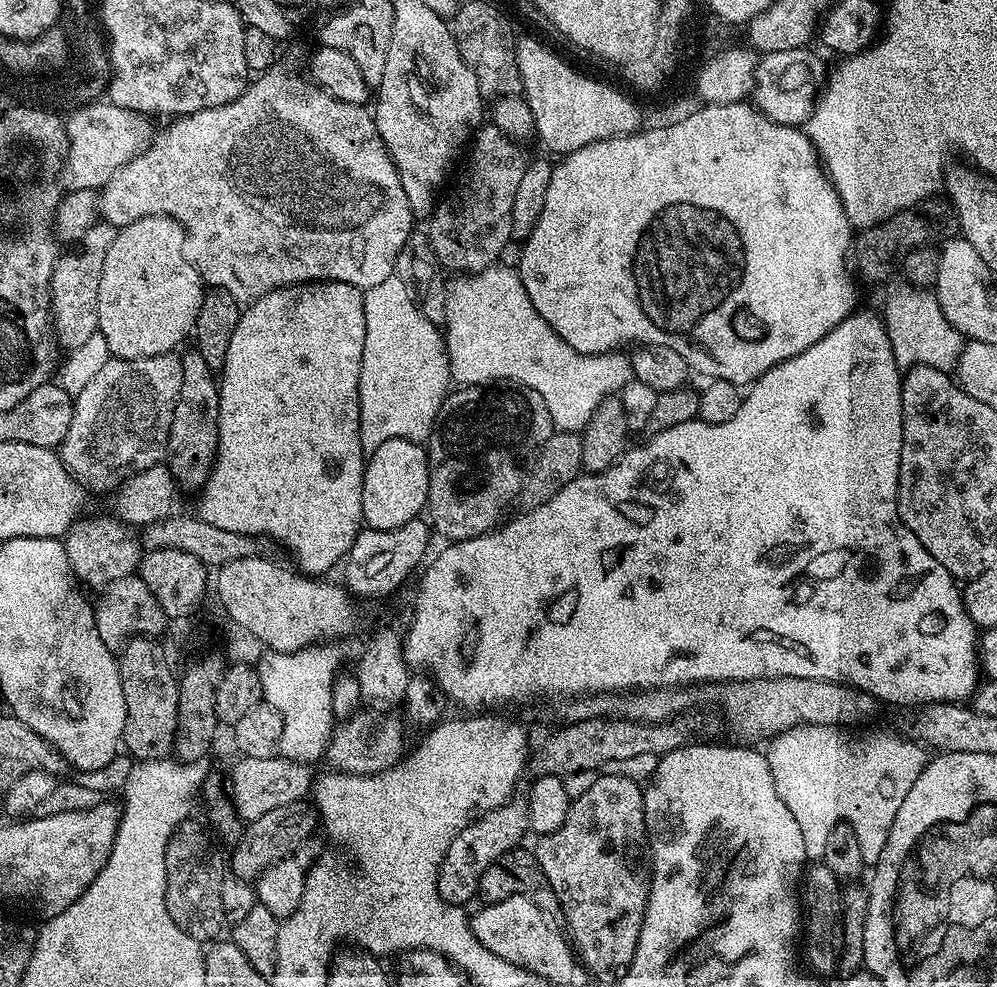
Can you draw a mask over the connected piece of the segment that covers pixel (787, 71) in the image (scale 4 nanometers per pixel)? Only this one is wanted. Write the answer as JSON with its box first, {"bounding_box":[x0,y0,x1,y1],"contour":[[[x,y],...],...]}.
{"bounding_box":[751,47,826,126],"contour":[[[811,47],[765,52],[757,59],[751,103],[768,120],[800,126],[807,121],[812,107],[826,83],[824,60]]]}

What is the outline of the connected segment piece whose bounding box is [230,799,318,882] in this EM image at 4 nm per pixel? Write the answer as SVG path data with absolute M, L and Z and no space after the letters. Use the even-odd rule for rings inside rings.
M307 799L278 806L278 810L266 810L262 818L247 821L246 827L235 841L237 844L232 858L230 854L231 875L237 880L255 881L256 877L262 875L274 862L292 858L298 844L317 831L316 824L318 828L317 809Z

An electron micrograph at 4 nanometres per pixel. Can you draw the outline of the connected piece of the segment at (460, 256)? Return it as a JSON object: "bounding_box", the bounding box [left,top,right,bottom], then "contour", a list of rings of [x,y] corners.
{"bounding_box":[426,122,530,274],"contour":[[[491,122],[485,123],[483,127],[475,133],[474,139],[470,144],[470,151],[466,156],[466,160],[468,158],[468,165],[465,166],[464,173],[461,174],[460,181],[456,184],[456,189],[454,189],[445,200],[443,197],[443,199],[436,204],[435,211],[432,212],[430,216],[430,222],[432,222],[432,225],[430,225],[429,228],[426,228],[428,240],[433,246],[434,254],[439,258],[442,268],[449,273],[452,271],[454,272],[453,274],[469,274],[486,270],[488,267],[495,265],[497,261],[501,259],[499,256],[503,254],[504,247],[507,246],[508,240],[511,241],[513,239],[512,215],[514,214],[514,194],[518,194],[518,185],[522,183],[522,174],[526,174],[526,170],[530,163],[529,157],[524,157],[524,152],[520,148],[523,147],[521,147],[517,141],[512,140],[511,137],[506,135],[506,133],[503,133],[502,130],[498,130],[496,125]]]}

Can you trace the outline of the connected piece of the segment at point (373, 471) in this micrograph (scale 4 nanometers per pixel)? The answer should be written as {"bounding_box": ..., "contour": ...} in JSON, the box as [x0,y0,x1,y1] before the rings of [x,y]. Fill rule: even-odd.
{"bounding_box":[362,438,428,530],"contour":[[[394,438],[390,442],[382,442],[378,450],[367,457],[362,482],[362,514],[364,524],[374,530],[394,530],[398,526],[406,526],[406,522],[417,519],[425,511],[428,503],[428,454],[423,443],[414,440]]]}

